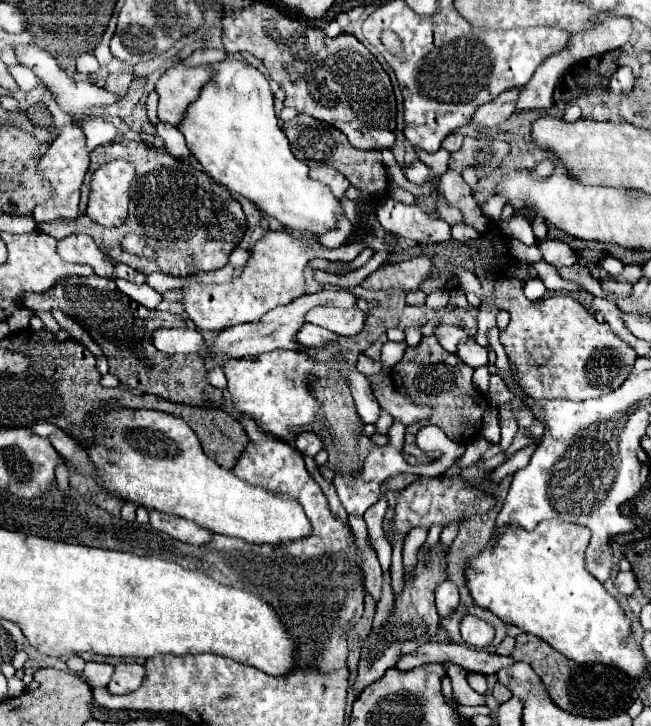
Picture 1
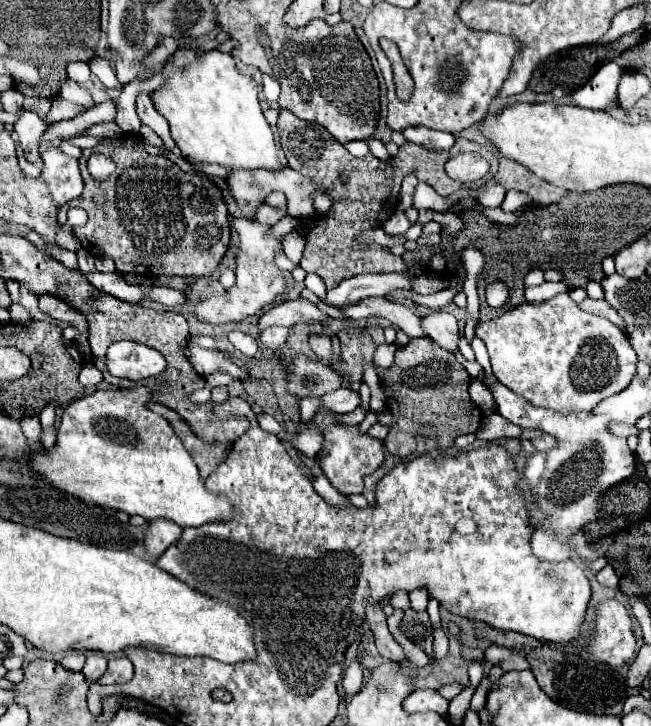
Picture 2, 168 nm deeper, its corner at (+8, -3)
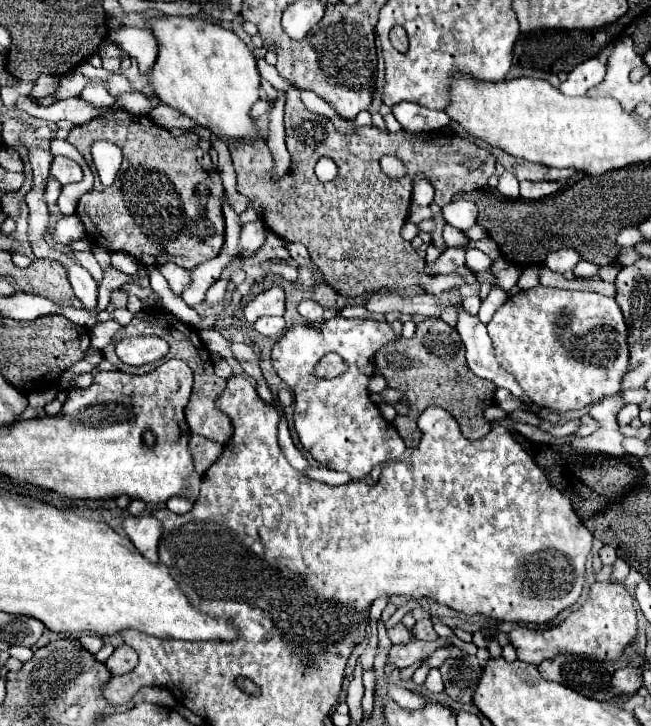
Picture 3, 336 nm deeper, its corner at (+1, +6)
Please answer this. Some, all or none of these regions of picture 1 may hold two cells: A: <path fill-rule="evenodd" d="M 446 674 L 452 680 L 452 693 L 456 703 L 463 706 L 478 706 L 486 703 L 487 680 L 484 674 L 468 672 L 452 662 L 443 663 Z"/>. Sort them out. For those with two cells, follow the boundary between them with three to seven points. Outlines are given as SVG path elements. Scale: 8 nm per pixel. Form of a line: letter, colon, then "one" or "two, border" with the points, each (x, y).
A: two, border (468, 672), (466, 674), (466, 681), (477, 692), (483, 694)

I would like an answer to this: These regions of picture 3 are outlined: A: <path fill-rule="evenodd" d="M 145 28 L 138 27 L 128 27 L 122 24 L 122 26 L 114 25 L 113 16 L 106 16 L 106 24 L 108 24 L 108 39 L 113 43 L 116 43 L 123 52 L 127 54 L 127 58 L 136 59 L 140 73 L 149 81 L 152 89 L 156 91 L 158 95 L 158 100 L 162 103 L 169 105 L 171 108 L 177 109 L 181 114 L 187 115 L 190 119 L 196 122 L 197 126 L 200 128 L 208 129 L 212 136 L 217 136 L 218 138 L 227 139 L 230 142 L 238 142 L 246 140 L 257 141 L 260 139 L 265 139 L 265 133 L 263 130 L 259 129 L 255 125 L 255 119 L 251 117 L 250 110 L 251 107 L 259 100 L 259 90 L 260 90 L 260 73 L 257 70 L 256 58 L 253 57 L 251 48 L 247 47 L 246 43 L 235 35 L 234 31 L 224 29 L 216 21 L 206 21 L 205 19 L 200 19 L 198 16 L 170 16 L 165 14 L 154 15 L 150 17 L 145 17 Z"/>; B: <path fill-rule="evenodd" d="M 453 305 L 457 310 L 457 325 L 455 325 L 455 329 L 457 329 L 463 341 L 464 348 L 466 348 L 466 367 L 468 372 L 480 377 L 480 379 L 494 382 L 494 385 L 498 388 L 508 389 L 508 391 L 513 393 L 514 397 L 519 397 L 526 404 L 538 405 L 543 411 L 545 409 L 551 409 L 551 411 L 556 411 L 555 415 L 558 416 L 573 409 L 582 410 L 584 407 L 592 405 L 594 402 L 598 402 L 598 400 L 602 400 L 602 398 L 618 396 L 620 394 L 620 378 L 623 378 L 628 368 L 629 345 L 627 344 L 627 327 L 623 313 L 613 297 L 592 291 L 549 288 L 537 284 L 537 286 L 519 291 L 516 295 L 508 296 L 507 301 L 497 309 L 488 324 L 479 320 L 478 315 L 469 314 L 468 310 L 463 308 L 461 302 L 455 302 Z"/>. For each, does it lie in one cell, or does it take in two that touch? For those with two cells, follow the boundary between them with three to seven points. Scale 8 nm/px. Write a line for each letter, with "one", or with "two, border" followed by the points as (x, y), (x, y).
A: two, border (145, 27), (153, 34), (157, 46), (154, 63), (147, 72), (147, 78)
B: two, border (486, 324), (487, 334), (491, 341), (491, 351), (495, 360), (516, 380), (532, 403)

